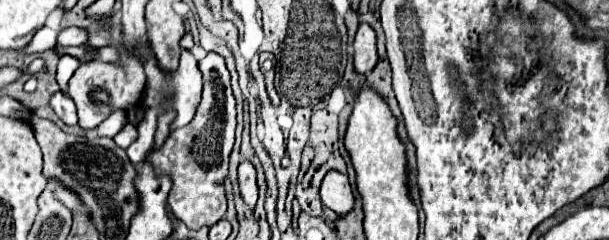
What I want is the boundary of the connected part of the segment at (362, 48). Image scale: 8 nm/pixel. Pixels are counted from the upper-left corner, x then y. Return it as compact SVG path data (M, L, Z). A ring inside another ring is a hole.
M360 22L354 40L354 68L360 74L368 74L376 66L376 62L376 32L368 24Z

